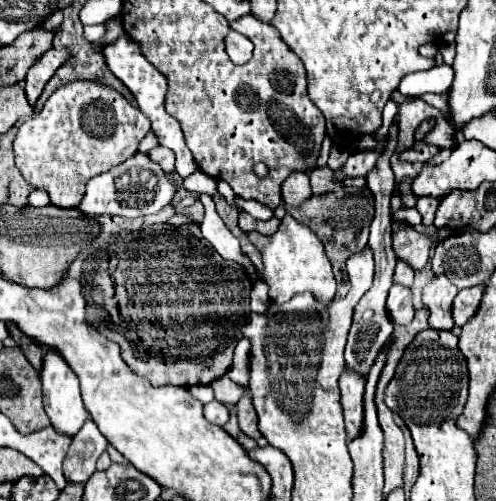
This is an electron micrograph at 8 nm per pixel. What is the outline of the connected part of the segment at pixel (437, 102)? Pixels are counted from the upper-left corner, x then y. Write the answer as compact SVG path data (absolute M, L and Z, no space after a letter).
M426 93L426 95L422 95L422 99L424 99L426 103L430 103L432 107L440 109L442 113L446 113L446 117L450 119L450 105L448 105L448 99L446 99L444 95L432 95L432 93Z

